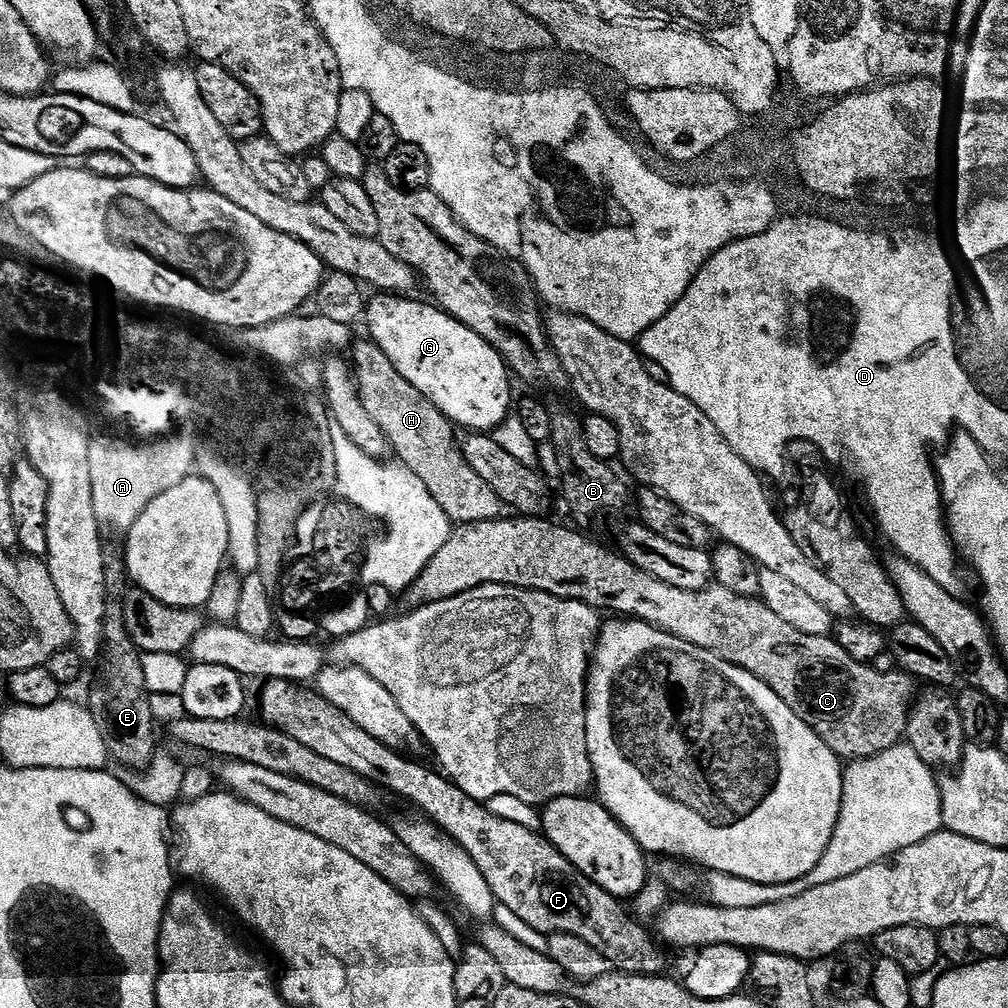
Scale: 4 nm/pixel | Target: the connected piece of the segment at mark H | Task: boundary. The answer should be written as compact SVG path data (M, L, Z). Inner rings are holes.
M371 342L359 344L357 343L351 349L350 360L354 365L356 382L360 385L360 397L370 418L374 418L374 422L378 422L378 426L386 434L388 445L394 456L396 452L395 459L420 479L422 486L426 486L426 490L432 495L434 502L438 502L438 506L442 506L442 510L453 525L501 519L501 500L491 489L490 484L470 466L463 456L461 441L458 439L458 435L456 436L457 429L452 421L442 415L438 406L434 406L434 402L430 402L430 398L426 398L426 394L422 394L422 390L418 390L418 386L410 386L410 382L406 382L406 378L402 378L402 374L398 374L398 366L394 366L394 362L390 362L390 358L386 358L386 354L377 344Z

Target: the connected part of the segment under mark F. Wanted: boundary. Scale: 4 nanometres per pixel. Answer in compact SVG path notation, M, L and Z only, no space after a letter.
M269 680L263 685L264 688L260 692L260 712L263 723L267 724L269 728L277 728L279 732L286 733L290 738L298 738L298 742L302 742L302 746L310 746L310 750L314 750L314 754L322 754L322 758L330 758L330 762L338 762L338 766L346 766L346 770L354 770L358 774L362 774L362 778L371 780L372 783L380 785L385 793L391 794L393 792L396 796L401 796L404 800L409 800L412 804L417 804L422 811L425 812L427 819L435 824L442 832L451 836L455 840L458 847L466 850L466 854L470 854L470 858L474 858L474 866L478 866L478 870L482 870L482 878L486 878L486 882L490 886L490 890L496 896L496 903L506 906L507 909L514 910L519 918L522 918L527 925L532 926L534 930L540 931L544 936L573 936L574 938L582 938L582 942L586 942L590 946L594 946L598 950L598 954L602 954L607 958L609 965L613 969L629 972L632 976L663 976L669 971L668 960L664 957L665 949L662 947L661 941L655 935L652 936L647 932L645 925L637 920L631 911L628 912L623 908L621 901L617 897L610 895L606 890L602 890L602 886L595 884L590 878L586 878L586 874L582 874L574 867L564 855L560 853L557 848L549 842L548 837L541 834L535 828L527 828L526 826L518 826L518 822L506 822L506 818L498 818L493 812L488 809L487 803L470 798L470 794L462 791L457 784L453 784L447 776L441 774L435 767L427 768L424 764L419 764L416 760L411 760L410 757L404 756L408 754L401 754L397 749L386 746L382 742L378 742L378 738L370 738L370 734L366 734L366 730L362 730L351 720L350 717L345 716L344 713L336 709L330 701L327 701L324 696L316 690L308 686L301 686L299 683L290 680Z

